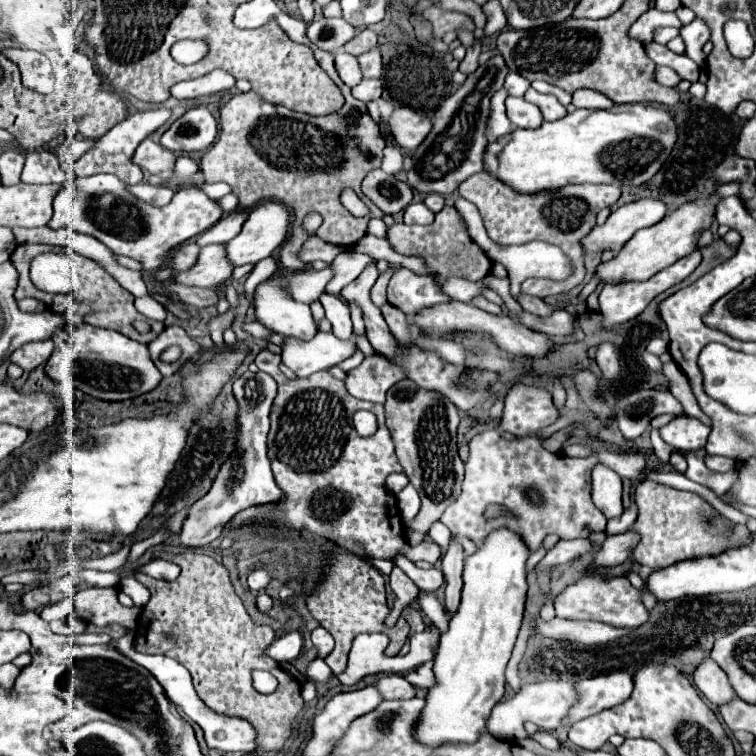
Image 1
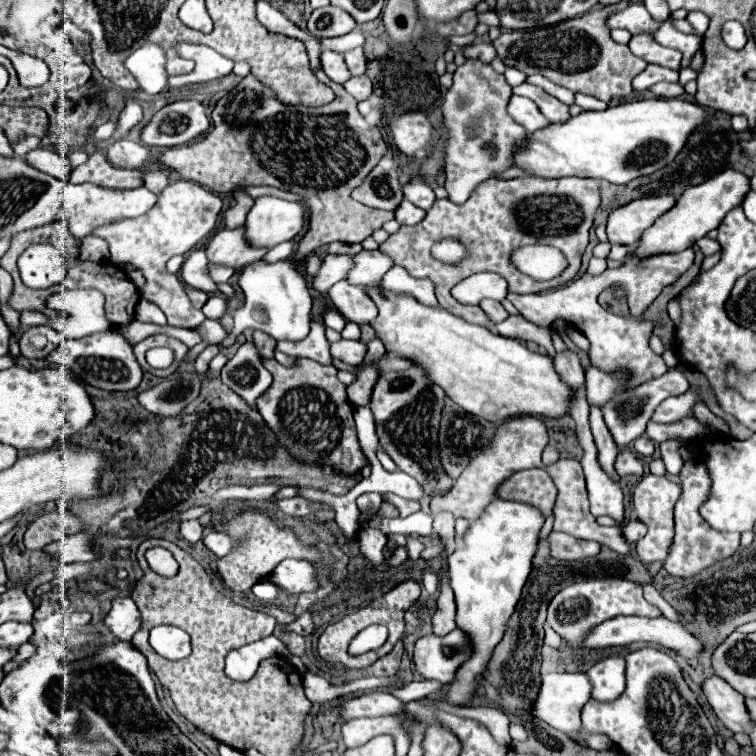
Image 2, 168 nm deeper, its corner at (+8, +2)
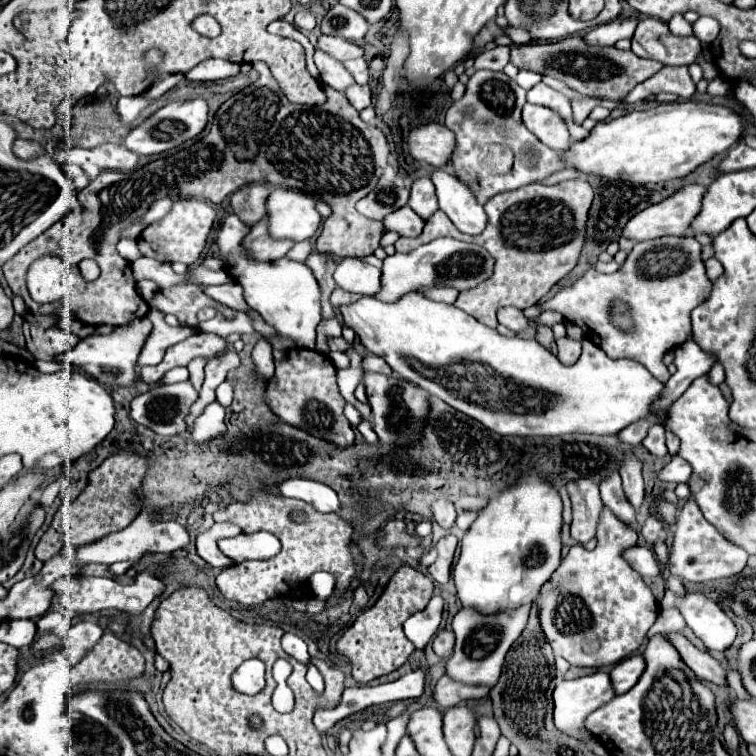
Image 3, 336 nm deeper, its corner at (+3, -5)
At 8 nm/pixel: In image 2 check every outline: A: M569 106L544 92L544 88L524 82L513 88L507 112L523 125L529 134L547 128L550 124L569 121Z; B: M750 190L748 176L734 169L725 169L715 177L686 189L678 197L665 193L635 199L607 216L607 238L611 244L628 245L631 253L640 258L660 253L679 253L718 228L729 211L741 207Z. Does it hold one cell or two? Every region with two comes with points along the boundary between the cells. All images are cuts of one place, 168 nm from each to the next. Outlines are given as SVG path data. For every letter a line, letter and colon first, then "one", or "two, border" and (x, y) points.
A: two, border (513, 95), (518, 94), (529, 98), (551, 123)
B: two, border (678, 197), (671, 208), (643, 232), (638, 243), (631, 249)

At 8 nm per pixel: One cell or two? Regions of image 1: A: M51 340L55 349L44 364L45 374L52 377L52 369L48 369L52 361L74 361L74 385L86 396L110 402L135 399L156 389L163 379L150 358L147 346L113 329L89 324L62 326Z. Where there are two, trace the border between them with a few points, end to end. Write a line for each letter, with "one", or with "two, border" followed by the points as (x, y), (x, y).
A: one

